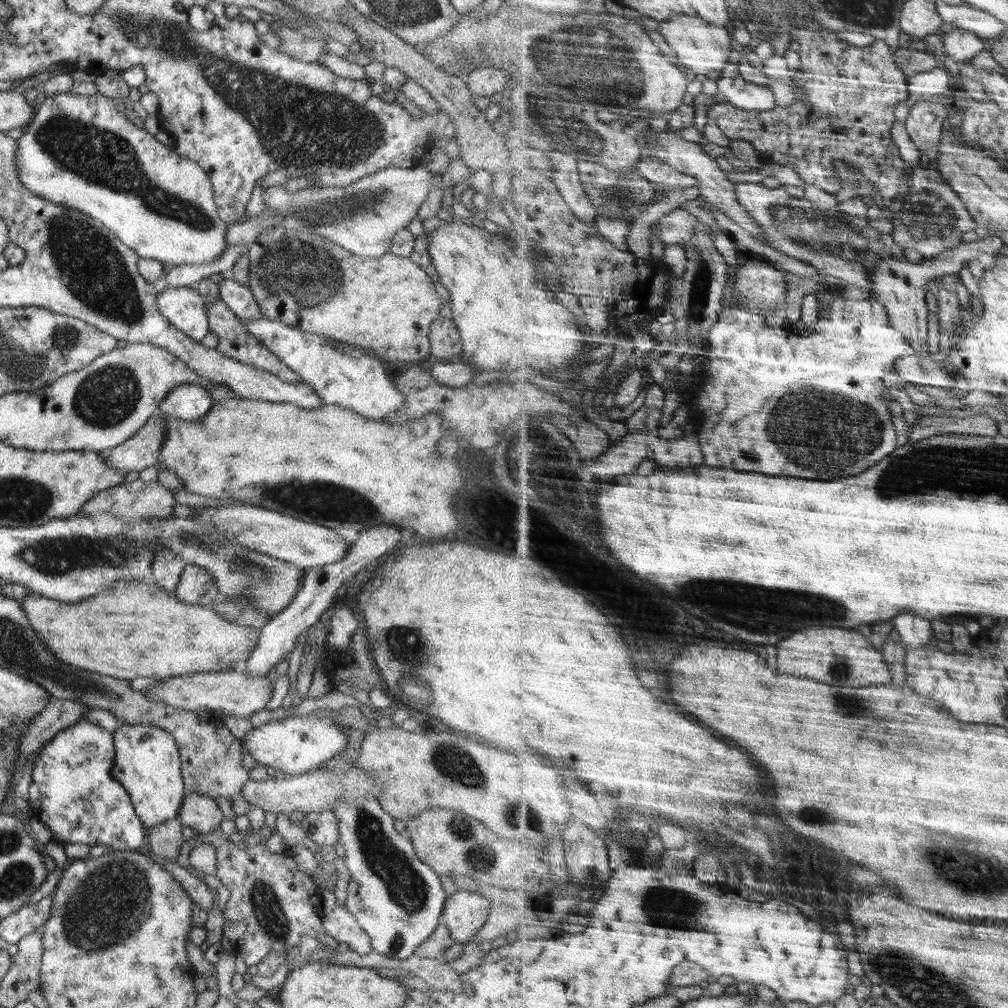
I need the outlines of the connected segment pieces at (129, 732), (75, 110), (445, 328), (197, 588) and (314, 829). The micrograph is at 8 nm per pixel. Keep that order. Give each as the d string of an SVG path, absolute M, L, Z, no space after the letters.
M120 723L113 732L115 759L112 774L128 792L135 814L146 830L168 819L178 818L186 795L181 755L174 737L161 728L145 724Z
M74 93L48 95L44 103L36 104L33 119L27 124L28 130L22 133L17 140L15 152L15 170L17 170L20 182L34 194L58 204L60 207L79 210L92 218L99 220L106 228L109 228L130 250L136 252L139 257L153 258L163 263L172 265L202 264L218 258L222 251L228 247L225 239L228 224L222 222L217 206L213 199L213 186L203 168L193 160L180 156L174 149L158 141L147 129L141 129L129 121L106 96L94 94L94 96L78 96Z
M438 316L430 324L429 343L431 344L431 356L438 361L451 362L462 356L463 344L457 327L451 320L442 316Z
M185 563L174 594L178 600L186 604L210 606L219 592L214 578L210 574L206 574L206 570L200 567L192 563Z
M331 810L306 813L300 824L306 836L322 847L334 847L339 841L336 815Z

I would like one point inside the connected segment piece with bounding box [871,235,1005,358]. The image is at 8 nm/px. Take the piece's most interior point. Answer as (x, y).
(901, 286)

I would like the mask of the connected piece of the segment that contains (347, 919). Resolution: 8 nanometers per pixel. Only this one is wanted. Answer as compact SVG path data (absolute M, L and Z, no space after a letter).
M336 904L330 912L324 911L323 916L322 926L328 936L332 936L339 943L346 942L360 956L373 951L370 937L346 910L345 905Z

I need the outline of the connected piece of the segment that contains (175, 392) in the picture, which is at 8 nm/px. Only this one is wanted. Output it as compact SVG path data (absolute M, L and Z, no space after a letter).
M182 383L167 392L167 397L159 404L158 412L178 417L184 422L200 422L213 401L214 398L204 387Z

